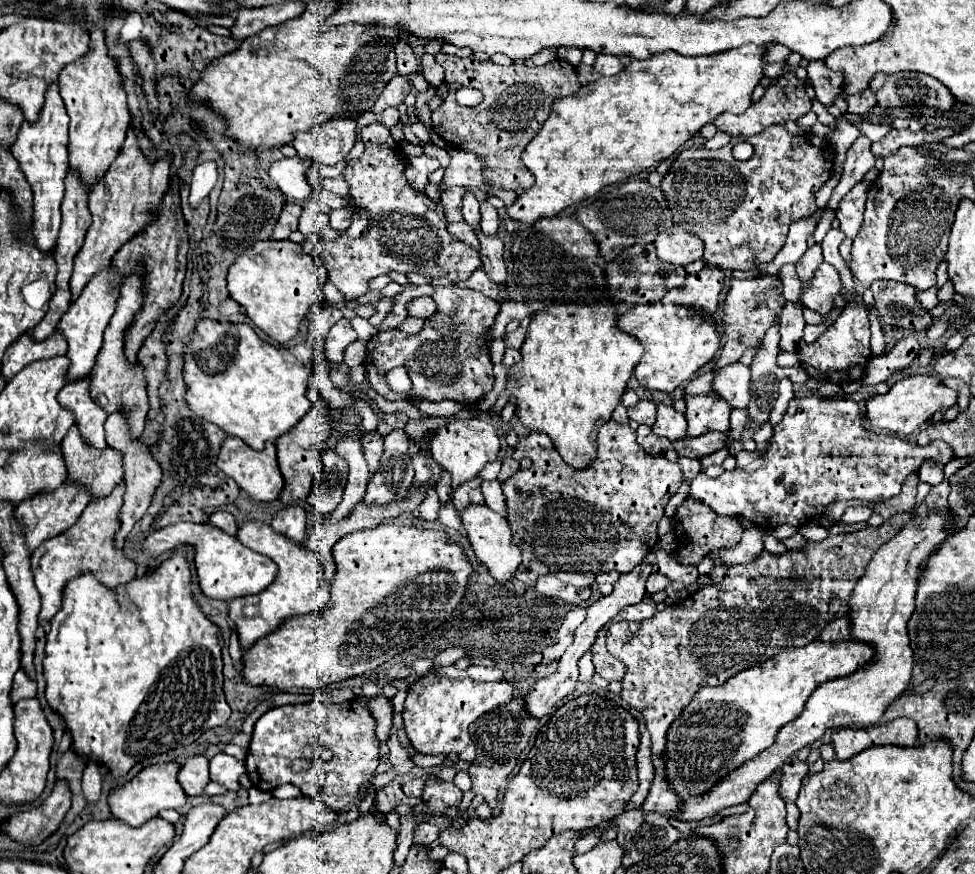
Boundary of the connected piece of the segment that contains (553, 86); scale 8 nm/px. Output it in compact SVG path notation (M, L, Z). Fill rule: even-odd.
M446 52L436 54L438 64L446 70L448 96L438 110L432 112L432 128L446 142L474 152L482 162L484 182L502 190L526 190L534 184L534 174L522 164L522 148L536 136L546 122L552 102L576 94L580 82L576 70L566 60L552 60L544 66L498 66L490 60L458 58ZM460 88L476 88L484 94L478 106L460 106L454 98Z

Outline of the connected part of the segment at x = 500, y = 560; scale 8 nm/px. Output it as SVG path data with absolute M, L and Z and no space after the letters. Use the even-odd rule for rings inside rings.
M468 504L460 514L462 526L468 534L468 540L472 544L472 550L476 554L476 558L488 568L488 572L498 580L498 582L508 582L512 580L516 568L520 566L522 558L520 558L520 550L512 544L512 532L508 526L508 520L504 516L498 516L496 512L492 512L490 508L486 508L486 504Z

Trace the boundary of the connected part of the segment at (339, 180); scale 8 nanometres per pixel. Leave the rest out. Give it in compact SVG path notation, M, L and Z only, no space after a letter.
M336 176L336 178L332 178L332 180L324 180L322 186L324 186L326 190L330 190L330 192L340 194L340 196L346 196L346 194L348 194L348 186L346 186L346 182L344 182L342 176Z

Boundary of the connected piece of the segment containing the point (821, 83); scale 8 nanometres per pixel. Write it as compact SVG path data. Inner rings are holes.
M822 60L808 62L806 70L808 70L808 80L814 86L816 98L822 104L832 104L832 100L840 94L842 76L838 76L838 72L830 72L830 68L822 64Z

